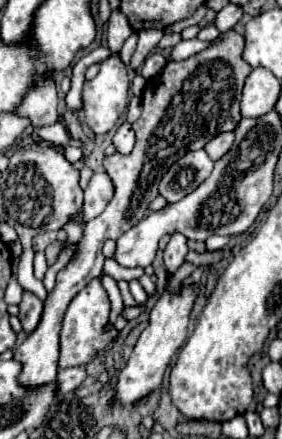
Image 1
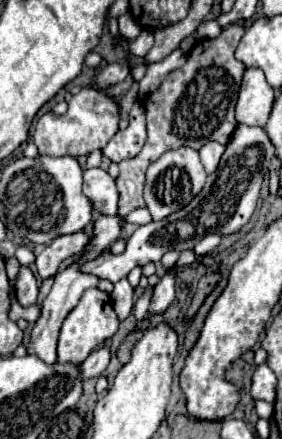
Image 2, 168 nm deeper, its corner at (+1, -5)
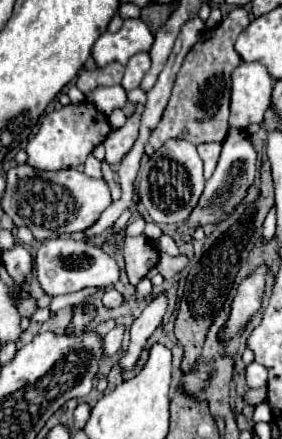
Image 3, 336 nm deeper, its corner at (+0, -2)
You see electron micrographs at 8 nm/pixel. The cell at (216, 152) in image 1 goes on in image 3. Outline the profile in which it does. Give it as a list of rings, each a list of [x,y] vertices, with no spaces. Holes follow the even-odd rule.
[[[209,142],[209,144],[201,144],[197,146],[197,152],[205,164],[205,178],[209,178],[217,166],[217,158],[221,152],[221,144],[219,142]]]

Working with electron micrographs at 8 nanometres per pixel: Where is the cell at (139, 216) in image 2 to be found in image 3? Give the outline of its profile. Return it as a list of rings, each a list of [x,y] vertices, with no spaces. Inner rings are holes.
[[[89,154],[89,158],[85,160],[85,174],[93,178],[101,178],[101,162],[93,154]]]

